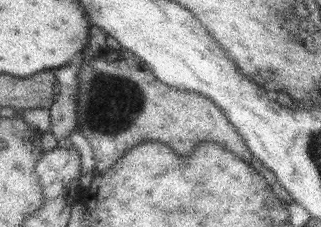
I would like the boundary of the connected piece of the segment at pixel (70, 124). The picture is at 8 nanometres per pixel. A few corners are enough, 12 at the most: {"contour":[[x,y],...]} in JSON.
{"contour":[[80,60],[58,67],[58,96],[48,108],[59,140],[76,129]]}

